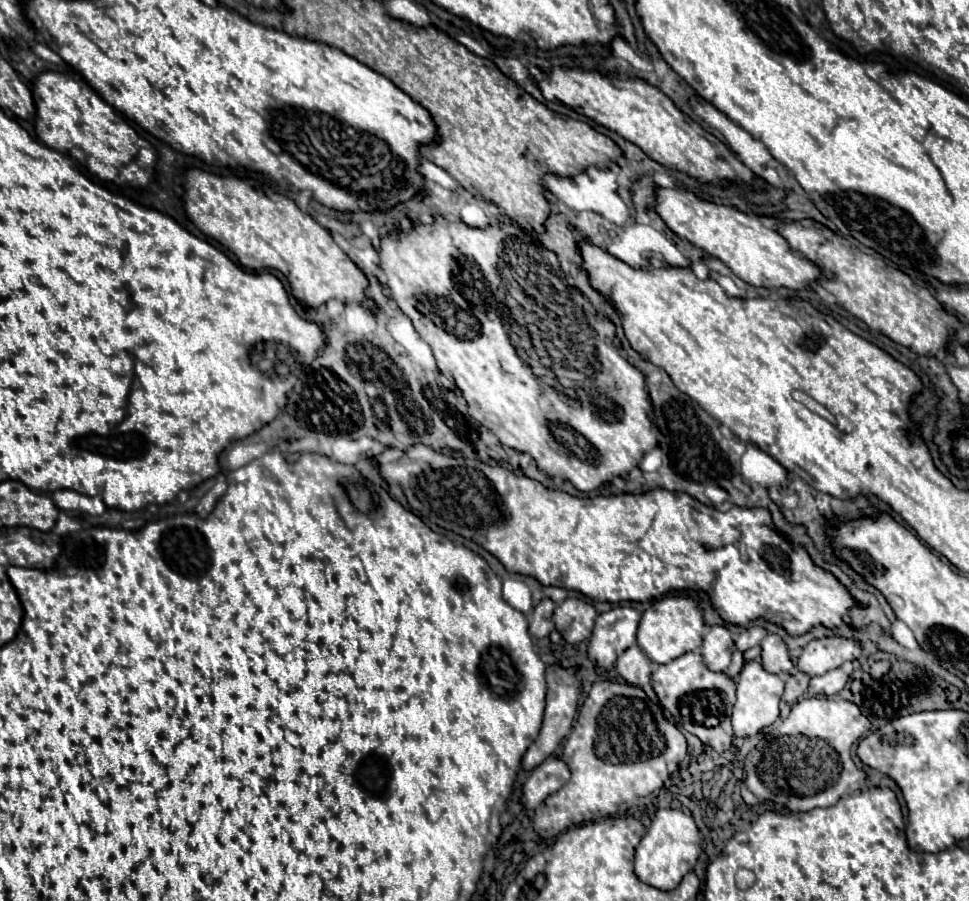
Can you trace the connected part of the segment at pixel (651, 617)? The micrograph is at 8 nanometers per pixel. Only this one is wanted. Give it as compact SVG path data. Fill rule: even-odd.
M666 596L658 602L654 602L640 620L638 626L638 646L648 654L648 658L656 664L668 664L674 658L700 650L702 638L706 632L704 614L700 608L700 602L692 596Z

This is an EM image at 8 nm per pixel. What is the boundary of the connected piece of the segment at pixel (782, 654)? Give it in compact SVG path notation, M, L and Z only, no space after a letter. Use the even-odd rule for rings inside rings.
M768 634L762 642L762 664L768 672L780 674L780 672L790 672L792 670L792 660L788 646L778 634Z

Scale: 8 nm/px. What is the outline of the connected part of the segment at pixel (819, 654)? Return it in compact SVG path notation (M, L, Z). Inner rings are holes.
M826 636L812 640L804 646L798 668L810 676L824 674L828 670L840 668L848 660L856 660L862 654L862 644L844 636Z

